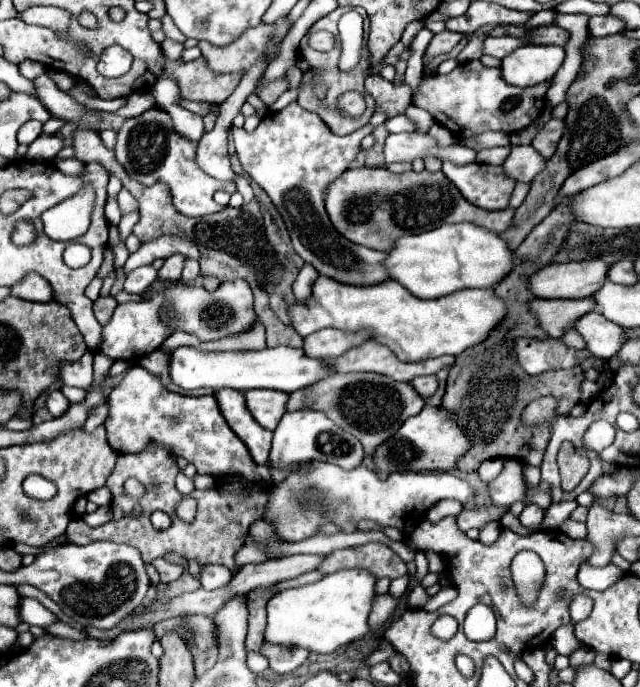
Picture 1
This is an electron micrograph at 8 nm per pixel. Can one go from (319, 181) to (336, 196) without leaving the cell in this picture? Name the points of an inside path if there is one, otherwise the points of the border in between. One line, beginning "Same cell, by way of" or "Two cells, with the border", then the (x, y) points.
Two cells, with the border (348, 169), (329, 186), (325, 196), (325, 208), (335, 230), (339, 234), (342, 234), (347, 240), (355, 244), (366, 246)

